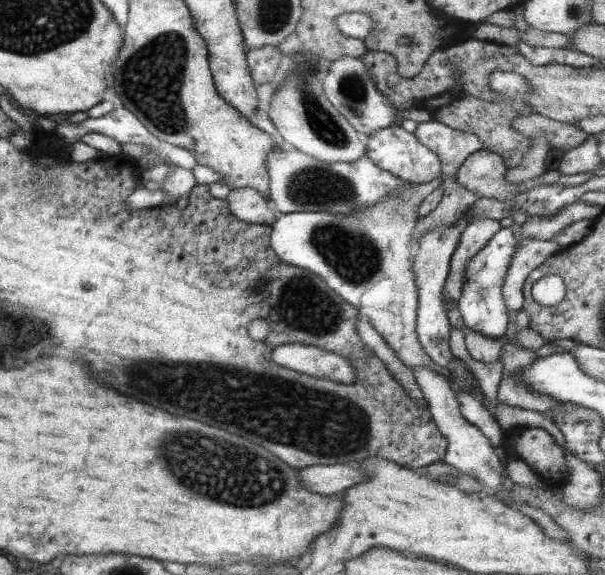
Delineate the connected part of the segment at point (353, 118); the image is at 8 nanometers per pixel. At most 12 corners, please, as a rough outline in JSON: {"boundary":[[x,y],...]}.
{"boundary":[[360,58],[330,63],[328,102],[364,137],[417,123],[378,95]]}

